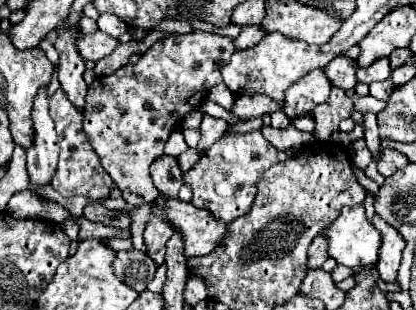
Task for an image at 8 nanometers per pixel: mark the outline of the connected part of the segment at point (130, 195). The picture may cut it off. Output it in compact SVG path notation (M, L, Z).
M195 30L193 34L185 36L167 36L157 40L137 62L119 68L111 76L95 78L95 82L89 86L85 100L87 104L85 104L83 130L93 150L99 154L103 168L115 180L117 188L123 192L123 198L129 204L137 206L153 202L159 196L149 176L151 162L163 154L165 140L169 132L181 124L181 118L187 112L199 108L209 88L221 82L221 68L229 62L231 54L233 54L233 38L227 36L207 34L203 30Z

